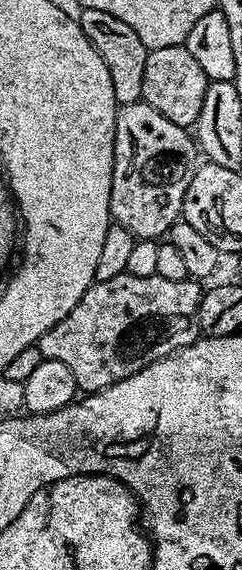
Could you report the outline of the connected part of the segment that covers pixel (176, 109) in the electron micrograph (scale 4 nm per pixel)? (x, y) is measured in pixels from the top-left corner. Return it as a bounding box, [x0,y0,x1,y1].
[142,45,208,127]

